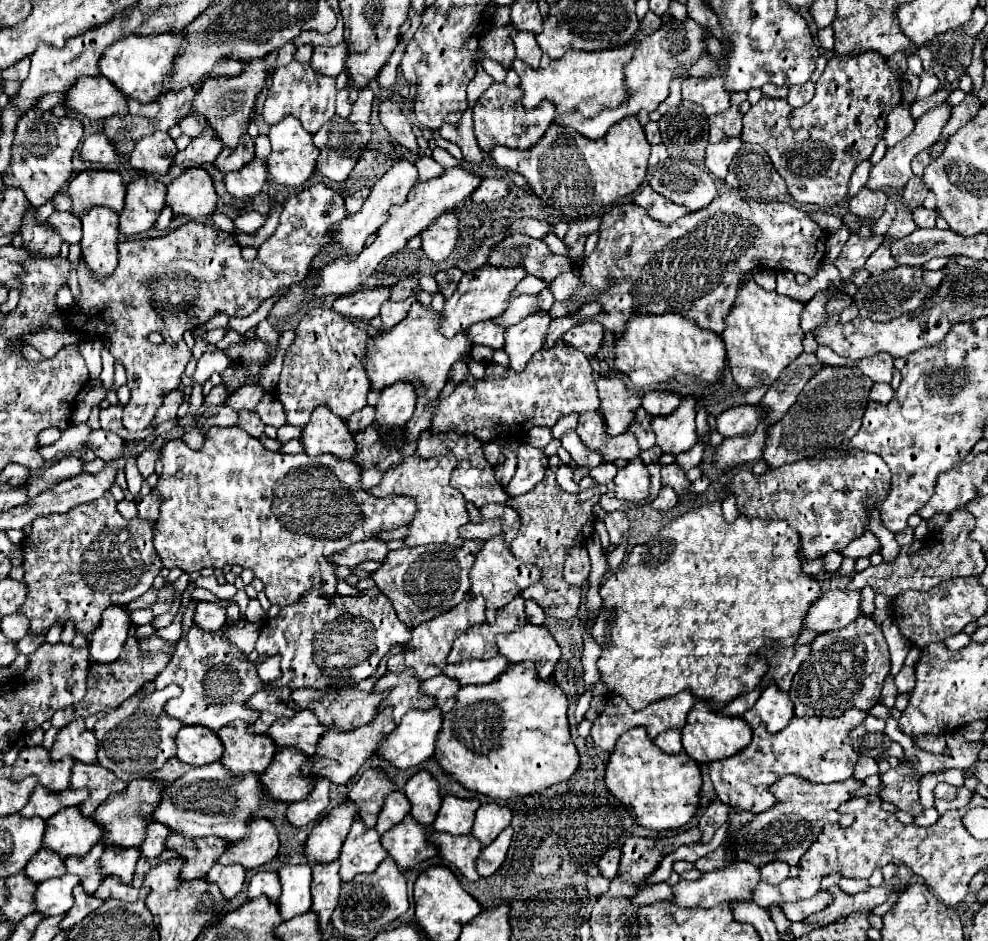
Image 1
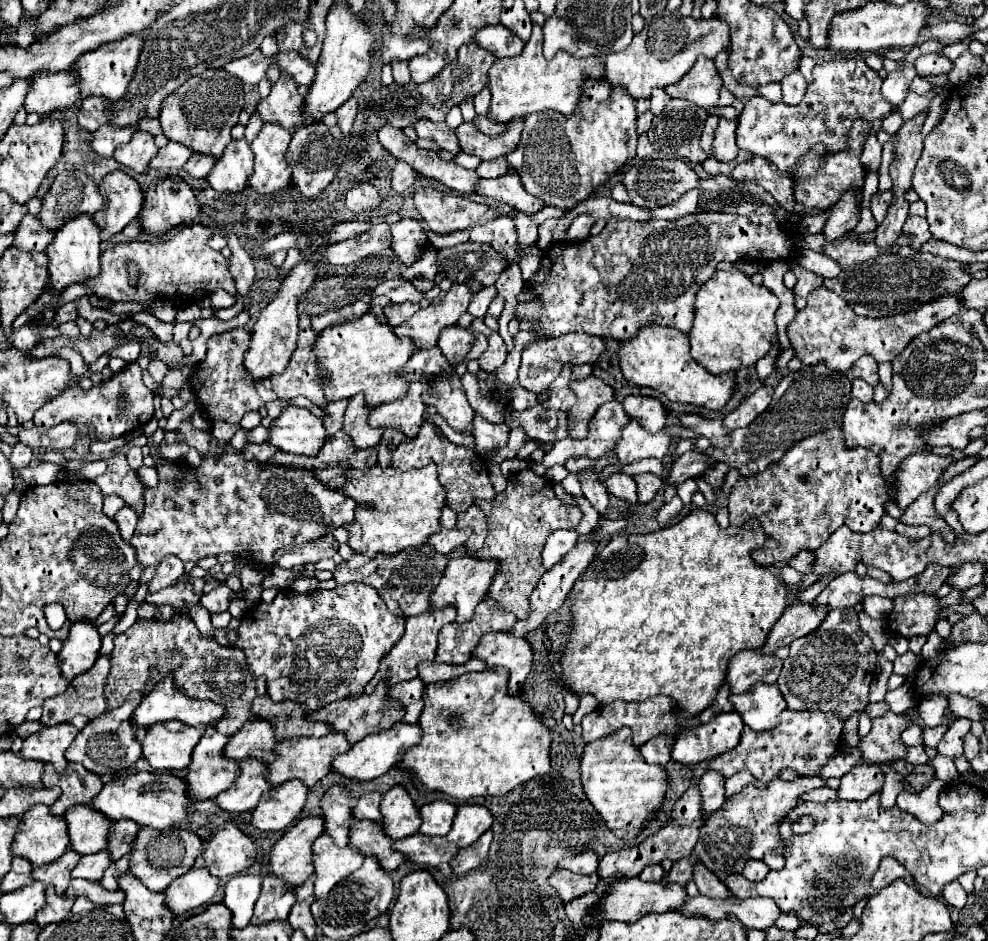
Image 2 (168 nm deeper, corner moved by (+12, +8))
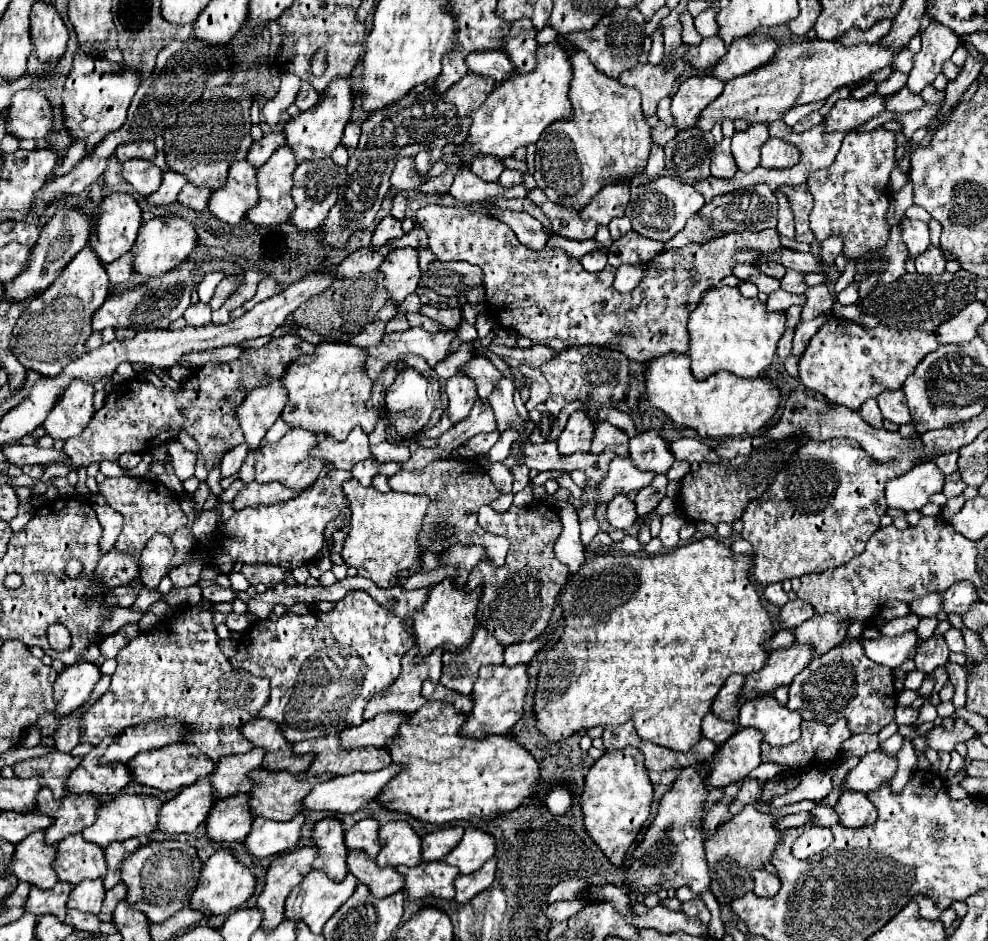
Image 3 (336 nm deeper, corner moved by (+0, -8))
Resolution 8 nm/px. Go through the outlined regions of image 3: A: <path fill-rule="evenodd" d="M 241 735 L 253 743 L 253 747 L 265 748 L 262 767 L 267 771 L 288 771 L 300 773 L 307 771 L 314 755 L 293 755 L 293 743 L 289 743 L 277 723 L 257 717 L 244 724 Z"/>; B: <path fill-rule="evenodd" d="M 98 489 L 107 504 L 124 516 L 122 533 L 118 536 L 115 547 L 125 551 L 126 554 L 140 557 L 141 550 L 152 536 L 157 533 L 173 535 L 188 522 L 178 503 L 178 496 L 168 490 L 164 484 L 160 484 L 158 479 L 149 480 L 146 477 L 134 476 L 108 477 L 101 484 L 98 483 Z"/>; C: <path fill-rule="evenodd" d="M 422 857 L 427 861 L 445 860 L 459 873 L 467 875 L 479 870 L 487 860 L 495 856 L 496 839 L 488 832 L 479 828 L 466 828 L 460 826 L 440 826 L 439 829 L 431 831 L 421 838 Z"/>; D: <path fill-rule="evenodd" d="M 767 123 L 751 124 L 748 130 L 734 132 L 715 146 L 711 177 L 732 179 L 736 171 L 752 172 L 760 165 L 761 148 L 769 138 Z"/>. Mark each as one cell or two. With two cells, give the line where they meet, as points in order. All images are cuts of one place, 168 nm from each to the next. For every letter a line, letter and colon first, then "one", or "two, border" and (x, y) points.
A: one
B: one
C: two, border (465, 830), (457, 844), (444, 859)
D: two, border (731, 137), (730, 150), (733, 160), (739, 169)

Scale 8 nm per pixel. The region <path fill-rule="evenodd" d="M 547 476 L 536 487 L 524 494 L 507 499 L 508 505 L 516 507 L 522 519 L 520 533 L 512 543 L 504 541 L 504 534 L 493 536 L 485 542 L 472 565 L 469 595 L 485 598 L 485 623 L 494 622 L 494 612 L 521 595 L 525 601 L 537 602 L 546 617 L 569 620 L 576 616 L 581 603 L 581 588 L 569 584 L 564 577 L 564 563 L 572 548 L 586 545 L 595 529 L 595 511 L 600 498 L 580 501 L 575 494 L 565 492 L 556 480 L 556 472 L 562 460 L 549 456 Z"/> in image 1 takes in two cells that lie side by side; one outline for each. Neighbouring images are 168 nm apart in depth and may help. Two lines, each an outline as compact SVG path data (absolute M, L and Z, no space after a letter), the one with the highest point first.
M556 454L549 457L547 476L544 476L534 489L507 499L508 505L516 507L522 519L520 533L509 545L516 558L525 563L536 564L543 570L540 582L526 588L521 594L522 598L525 601L537 602L544 610L546 617L569 620L576 616L582 596L580 586L569 584L569 581L565 579L564 563L572 548L576 545L586 545L594 535L595 511L600 498L594 497L581 502L575 494L560 488L556 480L556 472L563 464L562 460Z
M504 534L493 536L490 540L485 542L482 550L476 556L474 565L472 565L471 572L471 588L469 595L482 595L485 598L485 623L494 622L494 612L498 608L503 608L512 602L516 596L524 593L526 588L533 586L540 582L543 577L543 570L536 564L525 563L514 556L511 547L507 541L504 541Z

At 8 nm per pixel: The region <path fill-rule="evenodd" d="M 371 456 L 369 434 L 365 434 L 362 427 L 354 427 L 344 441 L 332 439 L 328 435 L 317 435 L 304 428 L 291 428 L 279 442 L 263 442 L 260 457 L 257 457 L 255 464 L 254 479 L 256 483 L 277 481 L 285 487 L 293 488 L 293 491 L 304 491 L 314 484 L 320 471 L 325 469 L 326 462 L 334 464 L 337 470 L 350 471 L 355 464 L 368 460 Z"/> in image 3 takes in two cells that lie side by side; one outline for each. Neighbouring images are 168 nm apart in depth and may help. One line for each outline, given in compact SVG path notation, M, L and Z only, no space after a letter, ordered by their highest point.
M354 427L344 441L338 441L332 439L331 436L320 434L318 437L318 445L312 449L311 454L317 457L317 459L324 459L324 461L328 463L331 462L337 470L350 471L358 462L371 458L372 452L369 443L369 434L365 434L362 427Z
M291 428L279 442L274 444L263 442L260 457L257 457L254 469L256 483L277 481L277 483L284 484L285 487L293 488L293 491L304 491L305 488L311 487L320 471L326 466L324 459L317 459L311 454L312 449L318 445L318 437L319 435L315 432L309 432L304 428Z

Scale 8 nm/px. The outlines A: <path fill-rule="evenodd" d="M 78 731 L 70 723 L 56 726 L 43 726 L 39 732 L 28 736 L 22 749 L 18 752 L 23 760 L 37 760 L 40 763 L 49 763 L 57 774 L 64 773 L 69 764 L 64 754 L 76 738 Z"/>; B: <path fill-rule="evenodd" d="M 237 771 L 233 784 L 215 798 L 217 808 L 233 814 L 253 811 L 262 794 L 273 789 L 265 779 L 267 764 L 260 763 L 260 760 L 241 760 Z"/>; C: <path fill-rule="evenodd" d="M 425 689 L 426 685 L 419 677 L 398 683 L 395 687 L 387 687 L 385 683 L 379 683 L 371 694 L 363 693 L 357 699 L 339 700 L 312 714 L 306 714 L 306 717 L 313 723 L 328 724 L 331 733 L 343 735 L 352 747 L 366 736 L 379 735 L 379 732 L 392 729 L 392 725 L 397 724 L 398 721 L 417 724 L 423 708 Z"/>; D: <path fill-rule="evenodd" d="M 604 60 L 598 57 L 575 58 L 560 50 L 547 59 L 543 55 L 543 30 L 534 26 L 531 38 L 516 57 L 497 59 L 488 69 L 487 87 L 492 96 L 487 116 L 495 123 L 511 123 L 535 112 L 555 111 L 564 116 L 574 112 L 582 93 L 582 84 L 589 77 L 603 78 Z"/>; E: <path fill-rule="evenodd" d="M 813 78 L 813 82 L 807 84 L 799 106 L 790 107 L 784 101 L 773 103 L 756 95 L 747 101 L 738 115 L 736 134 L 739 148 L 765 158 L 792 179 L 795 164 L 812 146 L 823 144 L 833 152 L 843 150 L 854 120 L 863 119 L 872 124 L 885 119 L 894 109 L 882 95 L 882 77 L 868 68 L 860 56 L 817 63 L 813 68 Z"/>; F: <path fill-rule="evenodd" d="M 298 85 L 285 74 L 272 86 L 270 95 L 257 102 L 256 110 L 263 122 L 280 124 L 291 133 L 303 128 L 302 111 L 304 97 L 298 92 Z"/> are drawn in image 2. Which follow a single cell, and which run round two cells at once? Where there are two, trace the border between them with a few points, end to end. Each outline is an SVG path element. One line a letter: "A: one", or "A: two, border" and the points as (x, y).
A: one
B: one
C: two, border (389, 687), (388, 695), (402, 706), (403, 716), (401, 720)
D: one
E: one
F: one

